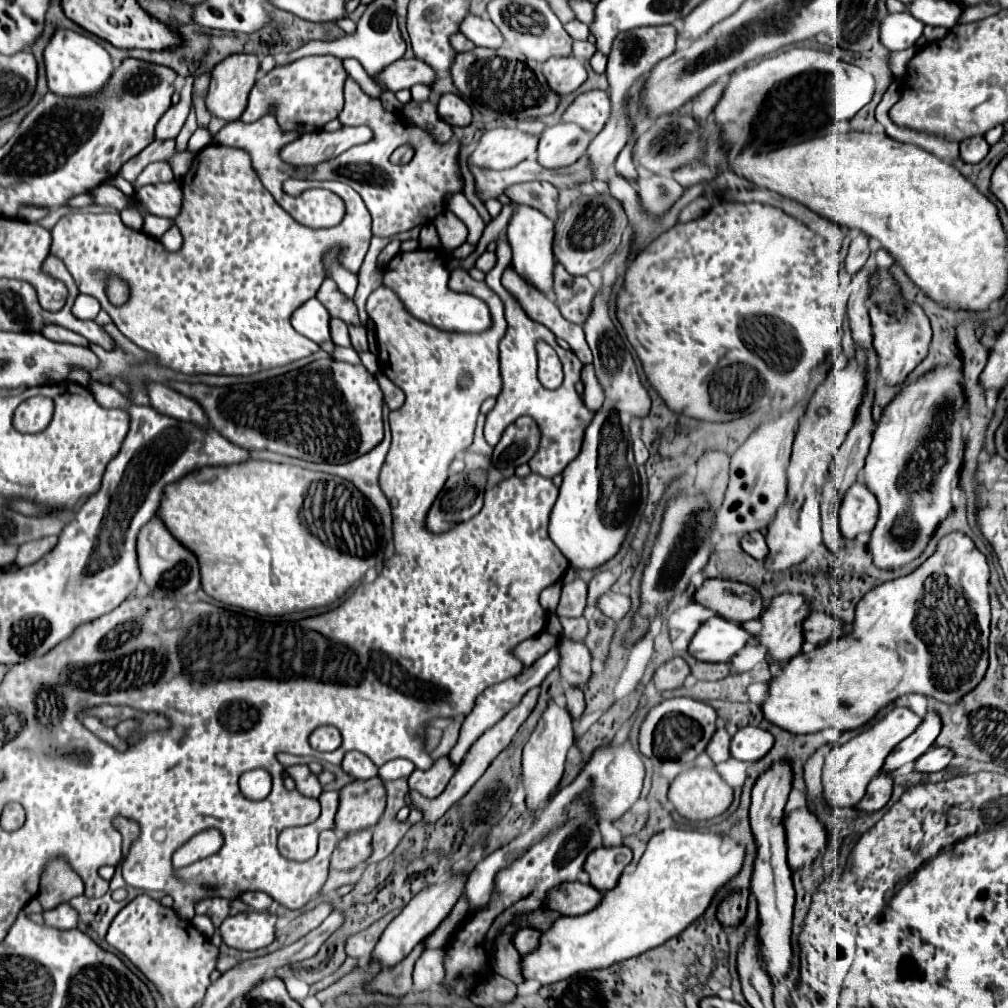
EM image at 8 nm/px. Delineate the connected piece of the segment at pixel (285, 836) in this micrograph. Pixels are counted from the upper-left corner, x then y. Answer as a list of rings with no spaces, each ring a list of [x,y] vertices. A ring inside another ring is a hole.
[[[284,829],[278,837],[278,849],[286,859],[308,861],[316,855],[318,835],[304,835],[304,839],[298,839],[292,829]]]

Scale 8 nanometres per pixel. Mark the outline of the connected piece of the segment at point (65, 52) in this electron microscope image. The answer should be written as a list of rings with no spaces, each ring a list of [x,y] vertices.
[[[56,29],[50,37],[48,45],[44,47],[44,67],[46,67],[46,81],[48,89],[56,95],[64,97],[78,97],[78,95],[92,95],[98,93],[106,81],[110,79],[114,65],[108,51],[94,39],[70,31],[70,29]]]

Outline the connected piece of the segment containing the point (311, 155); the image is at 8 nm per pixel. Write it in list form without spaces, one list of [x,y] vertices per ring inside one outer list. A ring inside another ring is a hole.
[[[340,127],[334,133],[304,133],[300,139],[282,149],[282,159],[294,167],[308,167],[334,159],[346,149],[366,143],[368,139],[372,139],[372,131],[368,127]]]

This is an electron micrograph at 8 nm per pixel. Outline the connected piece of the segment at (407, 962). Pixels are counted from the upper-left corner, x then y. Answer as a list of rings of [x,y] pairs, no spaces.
[[[424,943],[416,945],[406,959],[402,959],[400,963],[396,963],[396,967],[392,967],[392,971],[382,971],[374,983],[368,983],[366,989],[372,991],[382,991],[382,993],[390,993],[396,997],[402,997],[406,993],[412,991],[412,967],[416,963],[416,959],[420,957],[420,953],[424,951]]]

